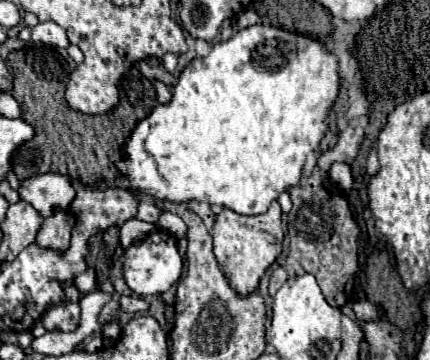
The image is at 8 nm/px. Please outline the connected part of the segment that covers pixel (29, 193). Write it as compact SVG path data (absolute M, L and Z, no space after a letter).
M52 172L22 180L18 194L22 200L32 204L42 218L48 218L52 210L64 210L68 214L70 204L76 198L76 190L72 186L70 176Z

